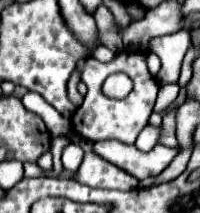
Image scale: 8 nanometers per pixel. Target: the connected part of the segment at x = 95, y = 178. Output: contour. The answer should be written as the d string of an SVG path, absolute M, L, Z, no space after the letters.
M84 143L84 151L86 151L86 155L84 155L84 161L78 171L80 183L98 187L98 189L124 189L124 191L130 191L138 185L138 181L130 173L108 163L106 159L98 157L92 151L92 143Z

